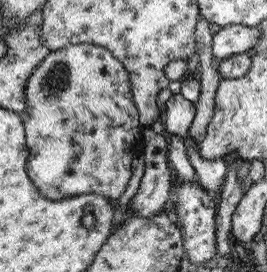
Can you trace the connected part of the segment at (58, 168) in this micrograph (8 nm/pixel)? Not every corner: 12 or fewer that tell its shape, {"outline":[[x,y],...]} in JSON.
{"outline":[[103,46],[25,84],[26,174],[48,200],[117,199],[143,146]]}

